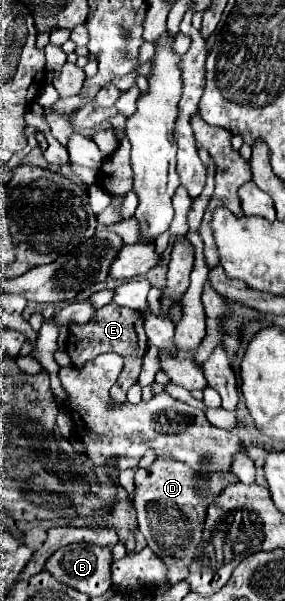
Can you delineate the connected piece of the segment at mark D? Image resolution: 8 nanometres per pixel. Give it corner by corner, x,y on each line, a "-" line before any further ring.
157,458
149,468
138,468
133,502
137,508
139,530
147,538
147,546
169,566
169,582
177,584
185,580
187,566
193,562
195,548
201,542
201,530
207,514
207,504
195,498
193,470
173,458

